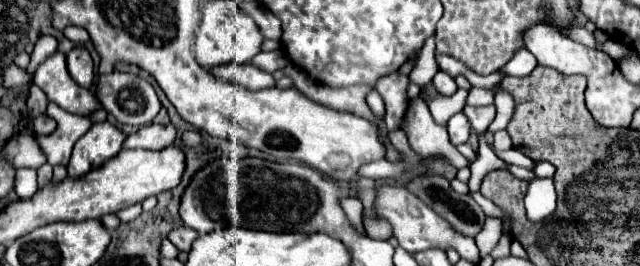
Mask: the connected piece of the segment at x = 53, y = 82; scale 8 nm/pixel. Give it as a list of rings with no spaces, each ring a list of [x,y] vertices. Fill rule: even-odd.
[[[54,52],[48,56],[34,72],[34,84],[44,90],[50,102],[56,102],[60,108],[72,114],[88,116],[90,112],[100,108],[96,96],[90,90],[80,88],[66,70],[66,56],[64,52]]]

